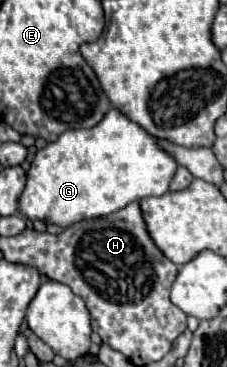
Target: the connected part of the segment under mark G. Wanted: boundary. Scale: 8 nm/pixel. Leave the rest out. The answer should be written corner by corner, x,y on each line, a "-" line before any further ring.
111,108
97,126
89,130
63,132
55,142
47,144
35,154
35,160
31,162
31,168
27,172
25,190
19,198
19,210
29,220
43,220
47,224
67,228
87,218
99,218
117,212
129,202
165,194
169,190
177,166
177,160
157,144
155,136
151,136
139,124
131,122
117,108

